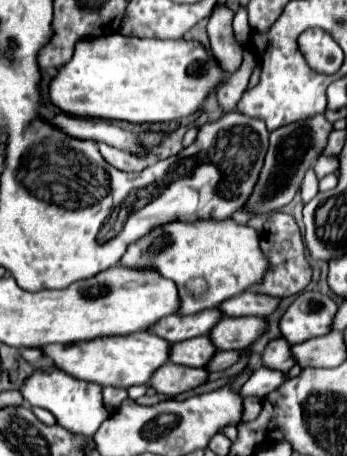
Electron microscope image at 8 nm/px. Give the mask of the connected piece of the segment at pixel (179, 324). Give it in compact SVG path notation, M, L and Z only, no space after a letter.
M212 308L208 312L198 312L192 316L176 314L176 316L168 316L168 320L160 320L160 324L152 328L152 332L156 332L156 336L168 342L180 342L196 336L206 336L222 318L224 314L218 308Z

